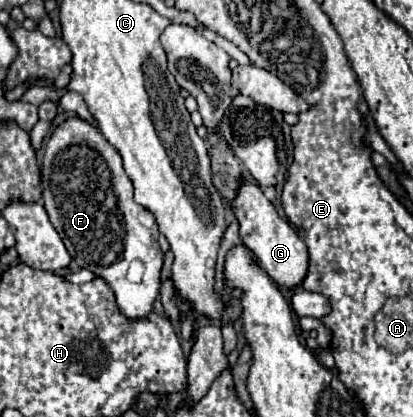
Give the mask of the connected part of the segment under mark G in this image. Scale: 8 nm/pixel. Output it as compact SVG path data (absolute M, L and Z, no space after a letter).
M244 182L240 186L238 198L234 200L234 214L240 222L240 238L242 242L256 254L260 266L266 270L266 274L276 282L278 288L296 290L302 286L302 280L308 272L308 248L298 238L296 230L284 222L272 202L262 194L258 184Z

